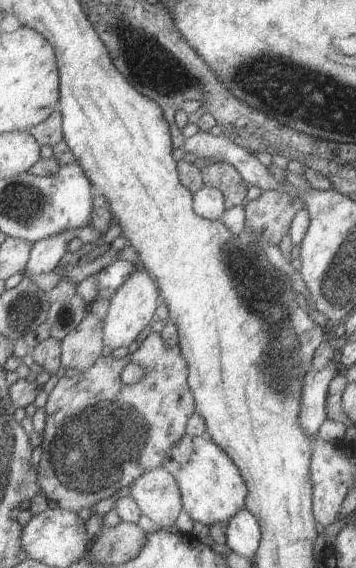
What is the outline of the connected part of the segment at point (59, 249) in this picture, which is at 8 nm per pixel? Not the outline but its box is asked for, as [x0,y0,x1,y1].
[24,229,76,276]

